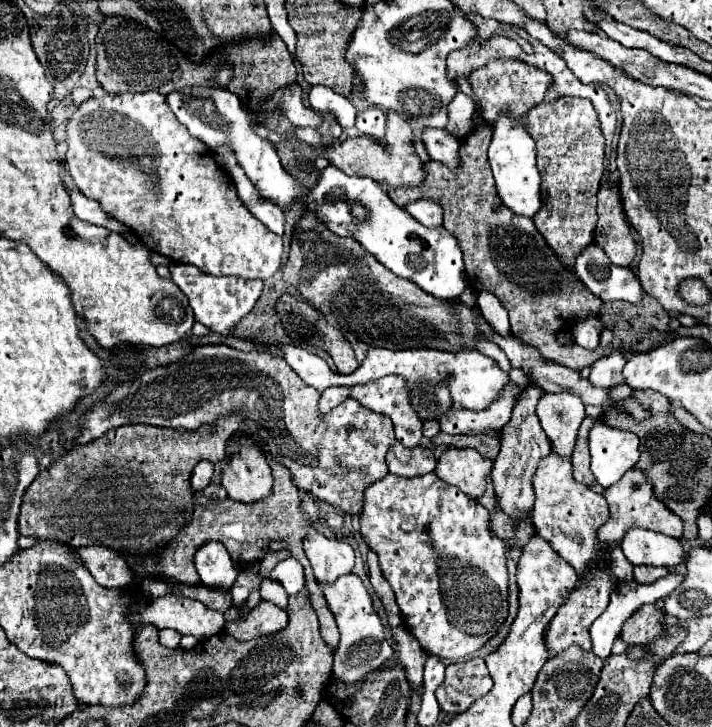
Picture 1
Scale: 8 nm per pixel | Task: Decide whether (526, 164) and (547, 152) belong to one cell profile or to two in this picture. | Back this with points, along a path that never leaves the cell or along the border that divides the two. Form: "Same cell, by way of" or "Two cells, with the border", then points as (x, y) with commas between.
Two cells, with the border (524, 119), (524, 129), (535, 141), (536, 165), (541, 177), (540, 193), (542, 206), (541, 210), (536, 213), (536, 216), (532, 218)

